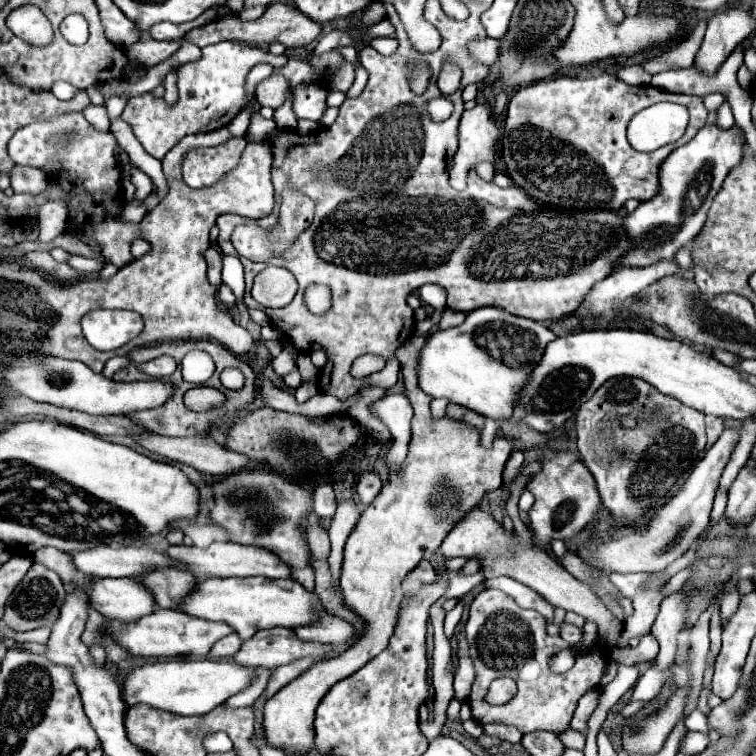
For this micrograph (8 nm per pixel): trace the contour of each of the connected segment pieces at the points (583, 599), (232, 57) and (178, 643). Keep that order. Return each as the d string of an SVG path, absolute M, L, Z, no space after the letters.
M475 506L475 510L471 510L465 518L461 518L453 526L451 534L447 534L447 538L441 544L441 554L445 558L453 556L481 558L481 568L486 579L509 576L539 592L549 604L581 614L587 622L597 624L599 640L609 648L613 648L623 634L623 620L615 618L609 612L609 608L601 602L601 598L591 590L589 584L577 580L575 576L569 576L569 572L561 566L561 562L557 558L551 558L543 548L521 542L513 530L511 532L505 530L501 522L497 522L491 514L483 512L479 506Z
M219 42L213 46L203 48L203 56L197 62L189 62L179 66L177 70L177 86L179 86L179 102L169 106L165 104L163 98L155 98L153 94L143 94L143 96L135 96L127 102L121 118L129 122L135 138L141 142L141 146L145 148L145 152L157 160L163 160L163 156L187 134L197 134L197 132L211 132L217 130L221 126L227 126L235 114L239 110L243 110L245 106L245 78L249 74L249 70L259 64L259 62L267 62L275 68L283 66L287 62L285 56L275 56L271 54L267 48L261 46L247 46L241 42Z
M159 608L155 614L141 618L133 624L109 622L111 636L131 654L145 658L173 658L173 656L207 656L211 646L223 636L235 632L225 622L211 622L205 618L195 618L191 614L183 614L179 610L163 610Z

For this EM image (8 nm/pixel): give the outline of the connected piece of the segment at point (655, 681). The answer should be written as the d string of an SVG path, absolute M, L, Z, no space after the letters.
M649 668L643 676L639 676L637 684L633 686L631 700L641 700L641 702L653 700L659 694L659 690L661 690L661 686L663 686L665 680L667 680L665 672L655 670L655 668Z

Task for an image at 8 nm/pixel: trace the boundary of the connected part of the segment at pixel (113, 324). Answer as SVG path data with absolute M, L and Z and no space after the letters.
M91 310L83 316L83 334L97 350L125 346L143 330L143 318L131 310Z

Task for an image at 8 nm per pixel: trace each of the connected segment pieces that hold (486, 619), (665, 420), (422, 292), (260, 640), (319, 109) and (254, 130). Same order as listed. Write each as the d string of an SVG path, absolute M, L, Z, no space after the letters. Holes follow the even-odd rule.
M483 590L473 600L471 614L465 626L465 638L469 644L471 662L477 672L469 696L473 718L479 724L497 722L515 726L521 734L537 730L565 732L569 728L579 698L599 684L605 668L605 652L601 646L569 646L563 638L549 636L545 632L545 618L539 612L519 608L517 602L501 590ZM563 648L575 648L577 662L569 672L555 674L549 668L549 660ZM501 676L517 680L519 692L507 704L491 706L483 696L491 680Z
M639 378L607 380L577 412L577 446L585 466L591 470L601 500L607 510L623 518L627 524L641 520L645 510L663 504L671 486L681 480L697 464L699 452L705 448L705 414L685 406L683 402L659 394L651 384Z
M425 284L417 290L419 294L419 300L423 304L429 304L435 308L435 316L439 316L443 310L445 310L445 290L441 286L435 286L435 284Z
M269 628L259 630L251 640L247 640L231 660L243 666L263 666L275 670L307 656L327 658L333 648L333 644L323 642L299 642L295 632L289 628Z
M299 84L295 86L295 114L297 118L321 122L325 110L327 110L327 90L313 84Z
M253 114L251 126L249 126L249 134L253 134L251 142L257 142L257 140L265 138L273 128L277 128L273 120L265 120L261 114Z

